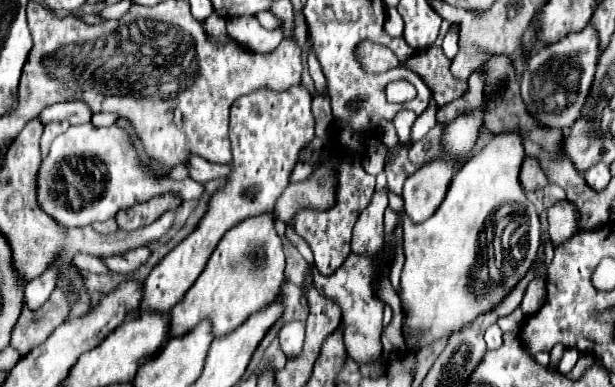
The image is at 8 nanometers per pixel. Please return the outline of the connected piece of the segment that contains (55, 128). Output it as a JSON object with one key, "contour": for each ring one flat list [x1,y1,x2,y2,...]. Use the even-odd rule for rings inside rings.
{"contour":[[62,121,46,123,46,127,44,127,44,135,42,135,42,155,46,155,46,153,48,153,50,143,54,141,54,137,56,137,56,135,60,135,66,127,68,127,68,123,62,123]]}

